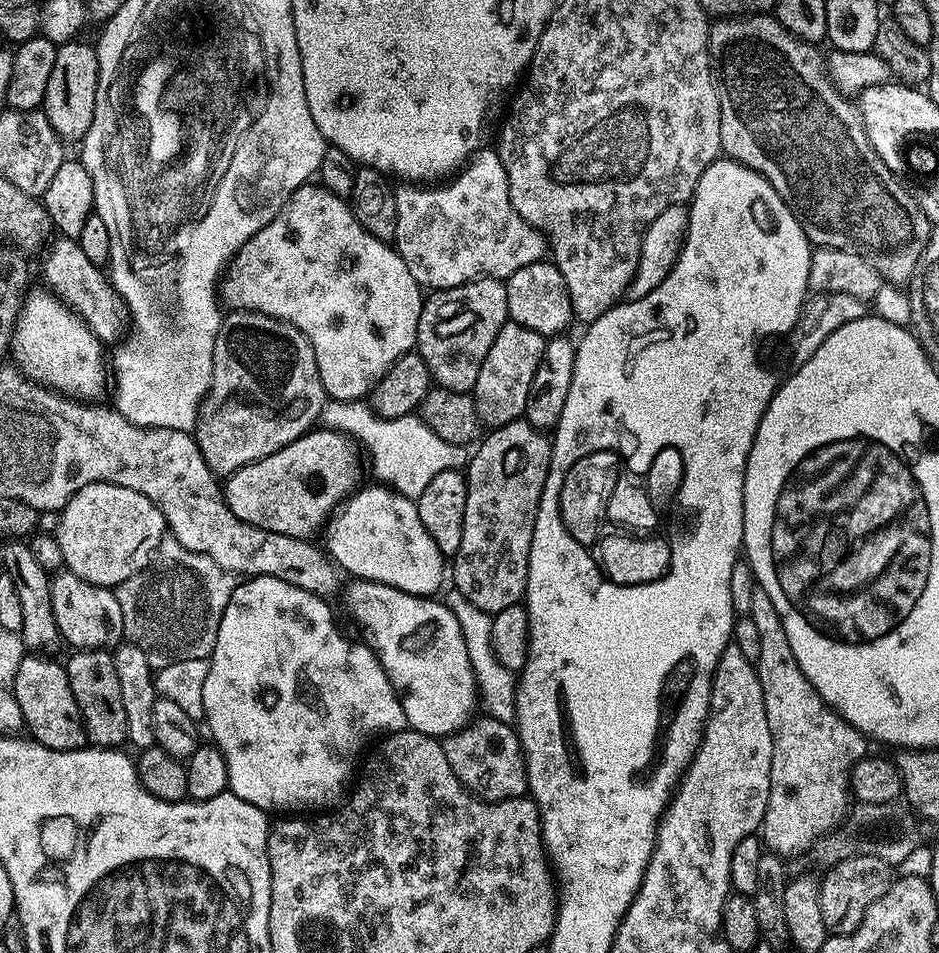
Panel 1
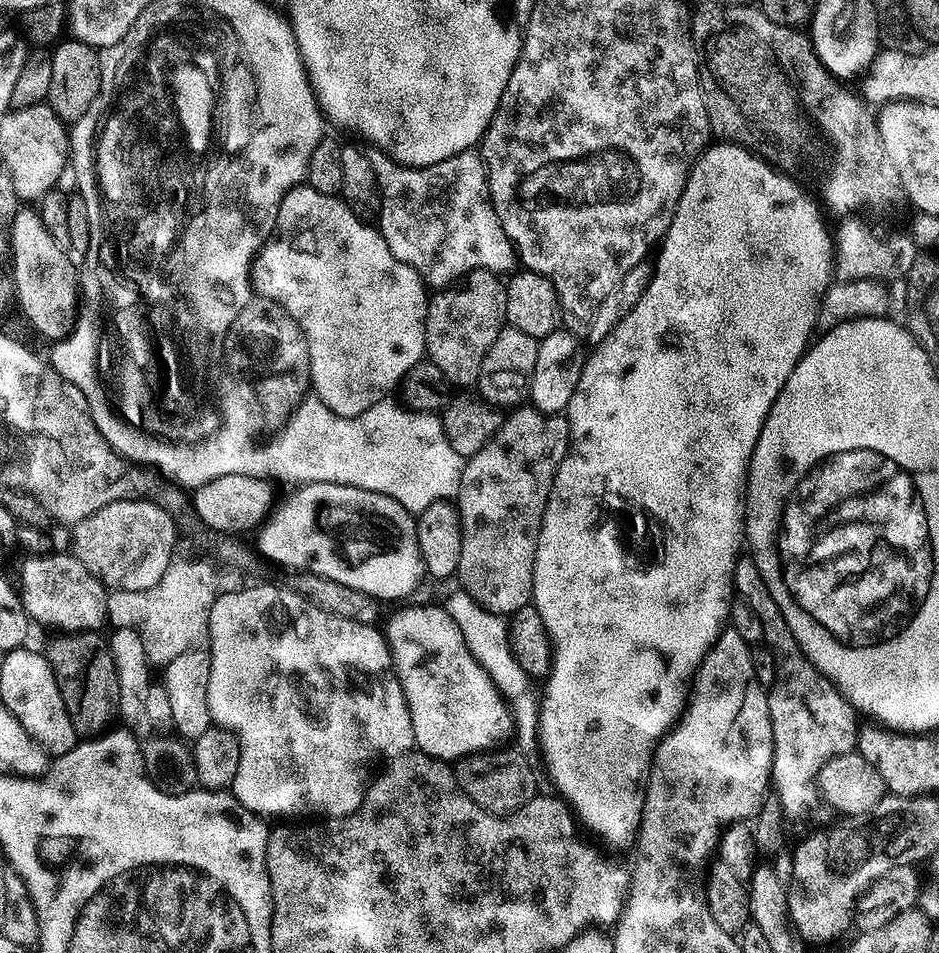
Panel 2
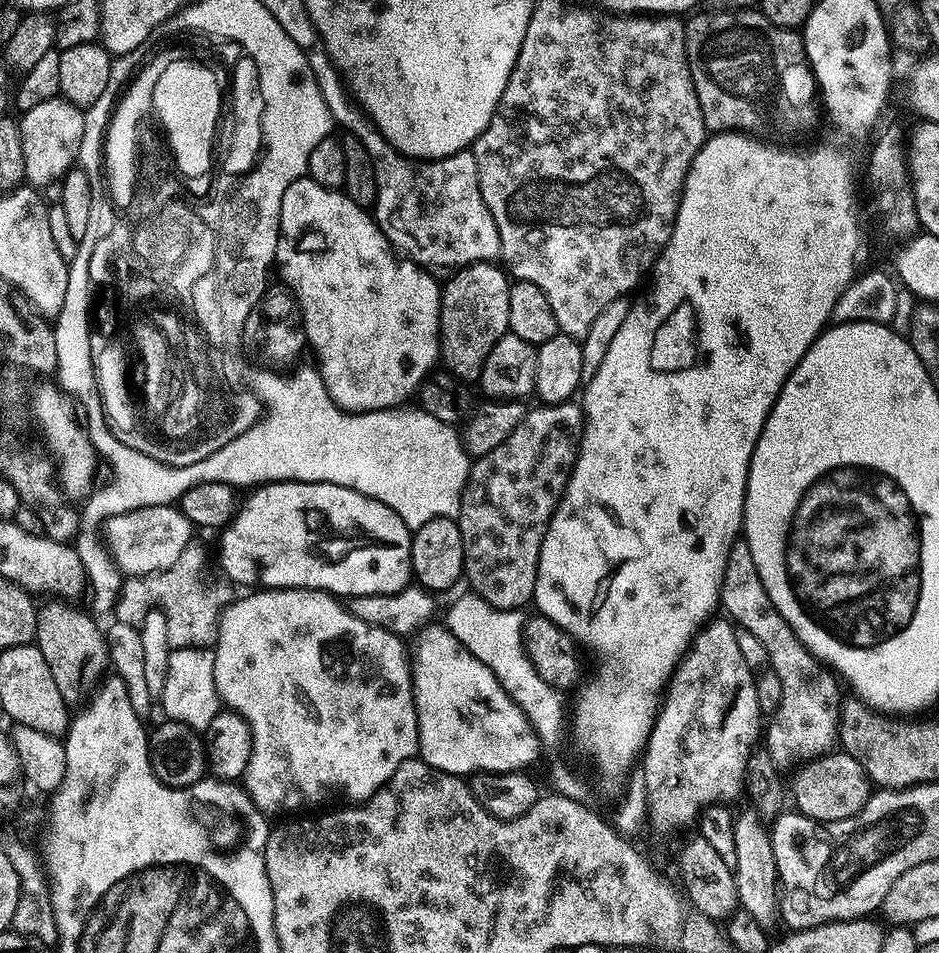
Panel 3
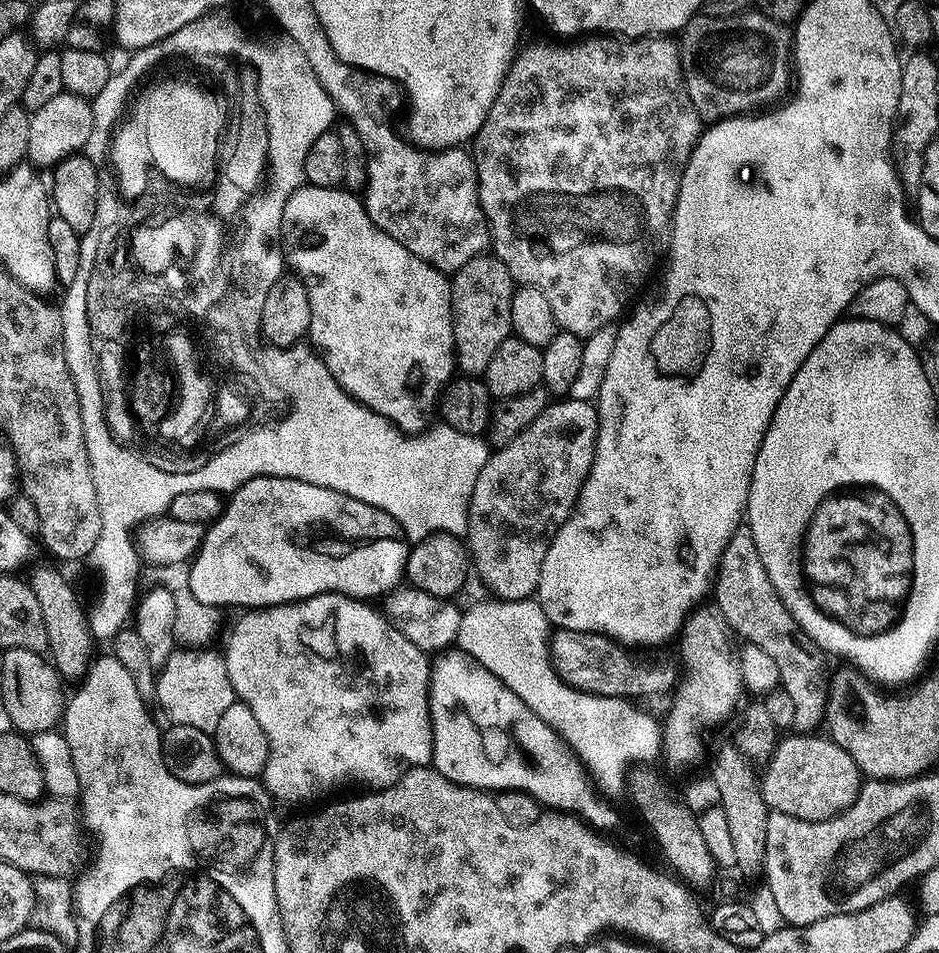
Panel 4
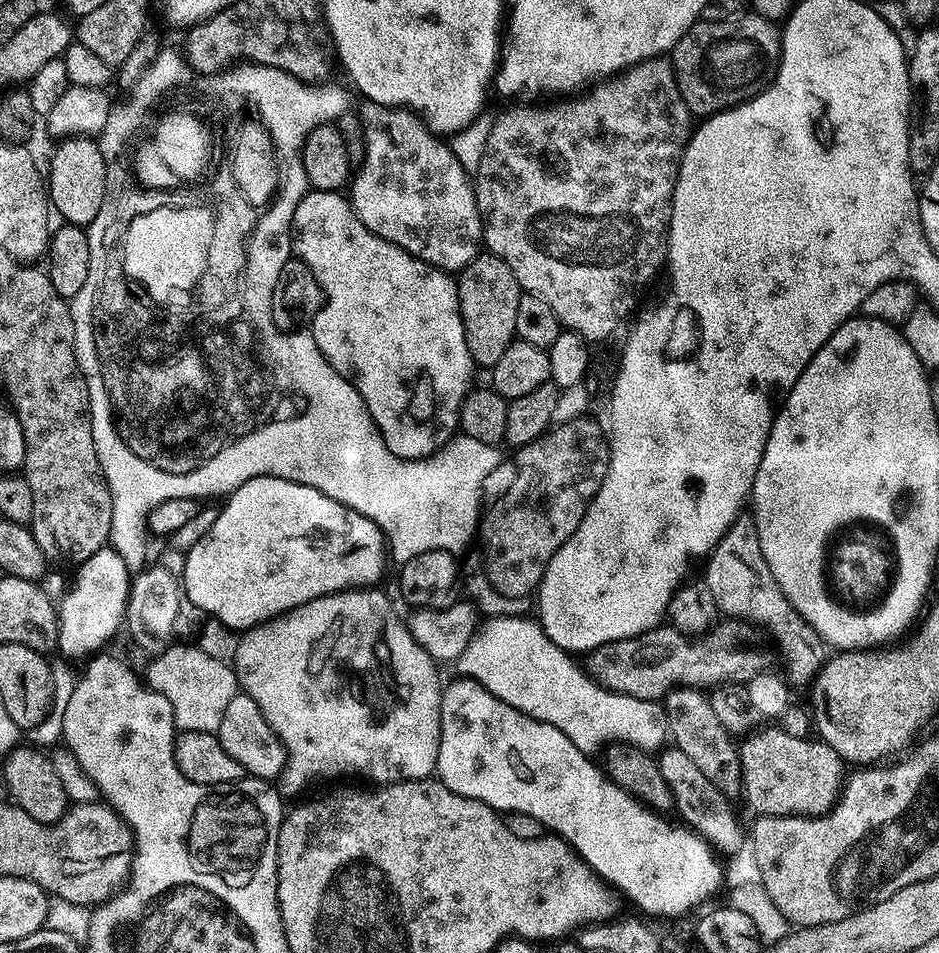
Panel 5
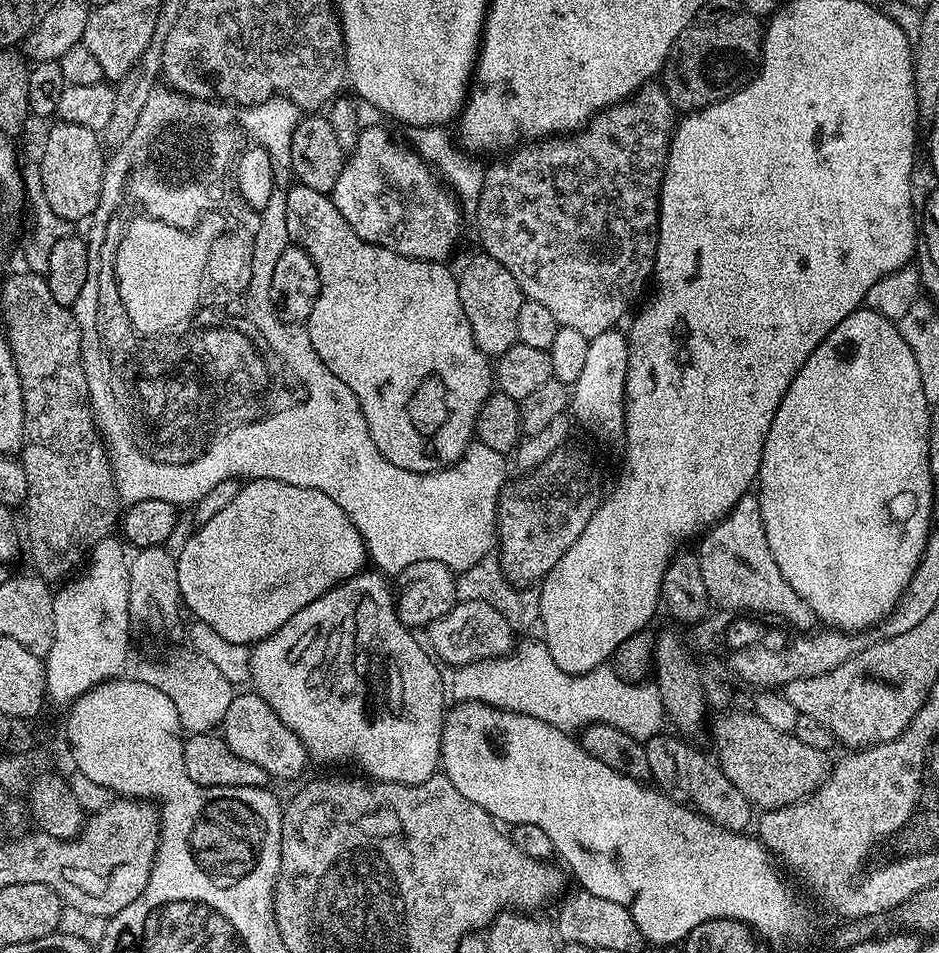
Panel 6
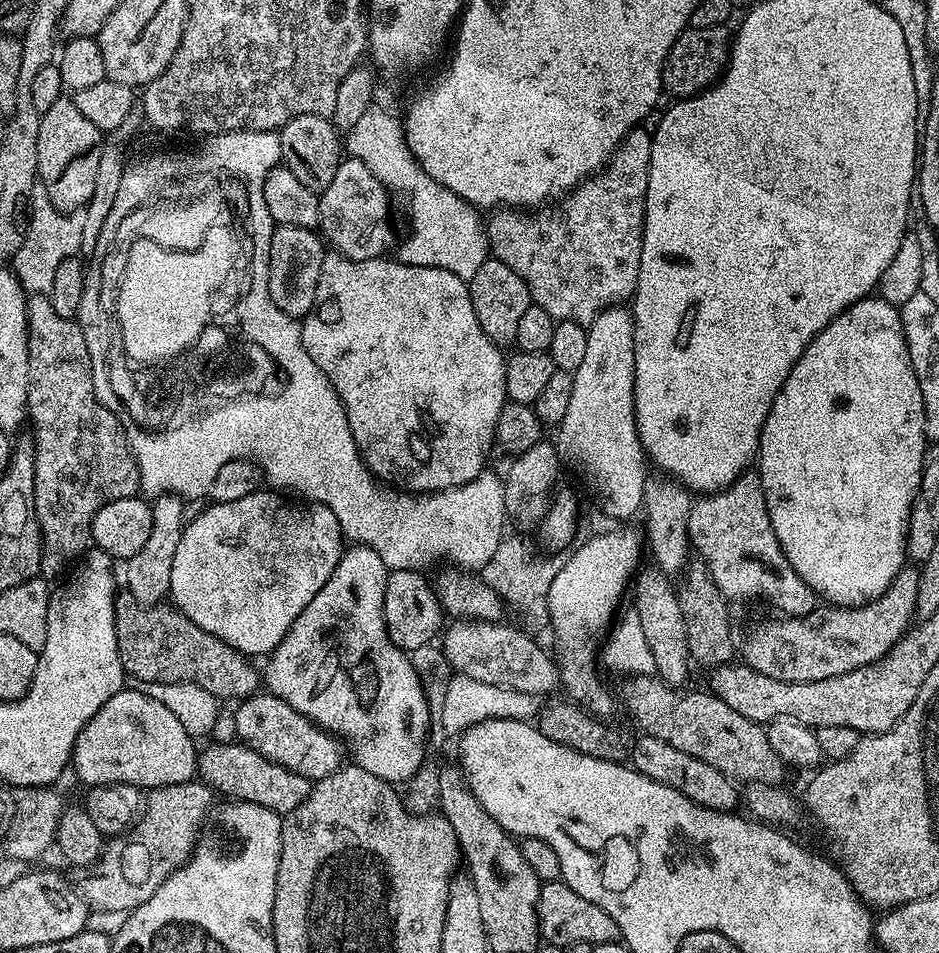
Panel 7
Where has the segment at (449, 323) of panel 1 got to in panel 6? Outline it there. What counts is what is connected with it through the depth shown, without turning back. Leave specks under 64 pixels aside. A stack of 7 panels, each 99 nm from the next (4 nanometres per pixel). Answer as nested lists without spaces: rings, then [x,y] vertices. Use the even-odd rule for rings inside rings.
[[[479,254],[464,269],[458,272],[458,294],[462,298],[462,310],[466,314],[466,322],[470,322],[470,330],[474,334],[474,342],[482,354],[489,358],[498,358],[510,350],[518,342],[518,310],[526,299],[524,291],[514,282],[514,274],[502,266],[495,258],[487,254]]]

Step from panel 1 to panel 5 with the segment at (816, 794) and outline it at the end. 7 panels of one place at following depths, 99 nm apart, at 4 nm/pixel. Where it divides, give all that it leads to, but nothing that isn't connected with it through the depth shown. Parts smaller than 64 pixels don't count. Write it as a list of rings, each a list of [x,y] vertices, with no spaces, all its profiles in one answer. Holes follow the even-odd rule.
[[[742,514],[733,522],[730,530],[726,530],[724,537],[716,544],[716,549],[712,551],[712,555],[707,557],[707,564],[708,569],[705,570],[702,580],[708,585],[710,594],[714,594],[717,609],[723,615],[725,612],[728,616],[737,616],[740,620],[749,620],[750,623],[765,628],[772,635],[772,640],[776,643],[781,658],[784,659],[785,669],[783,668],[783,671],[786,673],[789,685],[811,685],[820,672],[820,667],[824,665],[826,645],[814,630],[814,626],[810,626],[806,622],[806,618],[802,618],[802,614],[798,614],[798,610],[794,610],[794,606],[786,598],[786,594],[782,594],[778,582],[774,582],[774,574],[770,574],[770,566],[766,566],[766,558],[762,558],[762,546],[758,542],[758,526],[752,515]]]

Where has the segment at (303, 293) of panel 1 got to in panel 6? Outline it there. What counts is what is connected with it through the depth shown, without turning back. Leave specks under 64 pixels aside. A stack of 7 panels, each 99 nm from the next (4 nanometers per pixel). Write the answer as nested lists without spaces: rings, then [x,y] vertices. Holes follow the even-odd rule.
[[[296,182],[287,189],[284,195],[286,202],[286,230],[287,239],[295,247],[306,250],[318,270],[320,279],[320,292],[314,302],[314,310],[310,310],[306,321],[306,335],[310,340],[310,346],[318,354],[318,358],[324,363],[324,368],[334,374],[334,378],[342,378],[346,386],[358,400],[358,406],[366,420],[366,426],[370,432],[370,438],[374,446],[382,454],[382,458],[389,460],[394,466],[411,472],[437,472],[439,468],[451,468],[464,456],[464,451],[473,443],[476,435],[476,419],[486,402],[486,398],[494,391],[494,368],[490,358],[478,350],[474,342],[474,334],[470,330],[470,322],[466,322],[466,314],[462,310],[462,298],[458,294],[458,276],[451,272],[444,262],[434,260],[415,260],[406,258],[394,250],[386,250],[381,244],[371,244],[354,234],[350,230],[350,222],[338,214],[338,208],[334,206],[332,197],[327,192],[310,190],[310,186]]]

